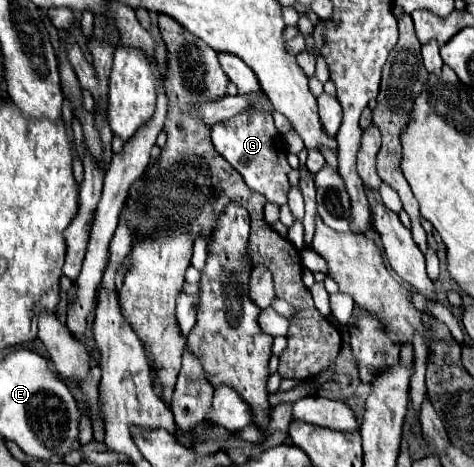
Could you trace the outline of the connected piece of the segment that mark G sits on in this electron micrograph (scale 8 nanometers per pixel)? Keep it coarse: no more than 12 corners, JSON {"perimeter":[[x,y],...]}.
{"perimeter":[[271,113],[215,123],[217,153],[285,205],[289,163]]}

